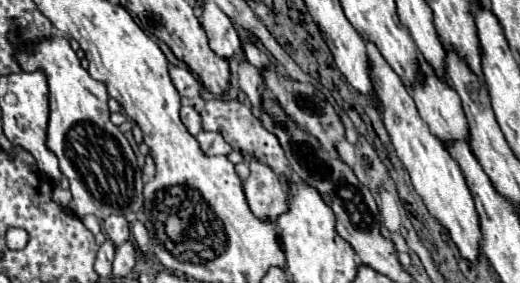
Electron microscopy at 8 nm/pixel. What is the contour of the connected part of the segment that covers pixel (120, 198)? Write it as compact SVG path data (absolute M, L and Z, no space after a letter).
M48 37L40 41L36 49L30 53L18 53L16 61L24 71L36 71L44 69L48 87L50 87L50 119L48 119L48 135L46 135L46 147L58 157L62 175L70 181L70 193L72 201L68 205L68 211L82 219L84 215L92 213L98 219L106 219L108 215L128 215L136 213L142 207L142 171L136 165L136 155L128 143L128 139L120 133L116 125L110 123L110 111L108 111L108 93L106 85L92 79L90 73L80 65L78 55L72 51L68 39L64 37Z

